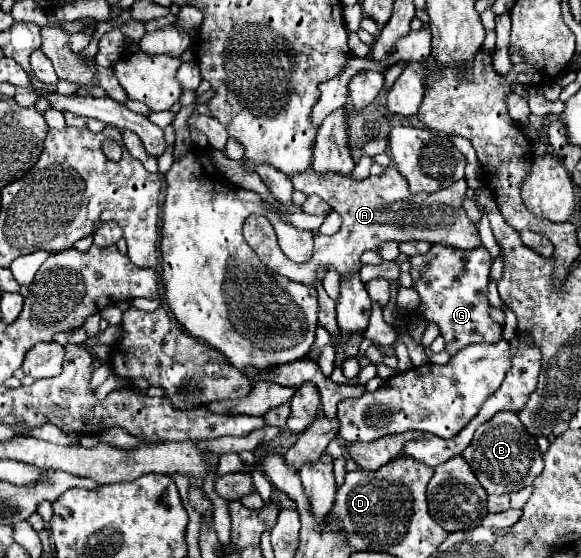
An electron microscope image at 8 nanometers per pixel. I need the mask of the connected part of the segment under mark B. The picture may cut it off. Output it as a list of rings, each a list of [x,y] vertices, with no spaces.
[[[499,411],[489,421],[479,425],[473,441],[461,453],[461,457],[469,463],[473,475],[485,487],[485,491],[493,495],[521,491],[523,487],[529,487],[533,479],[543,471],[543,459],[537,441],[527,433],[517,413],[513,411]]]

